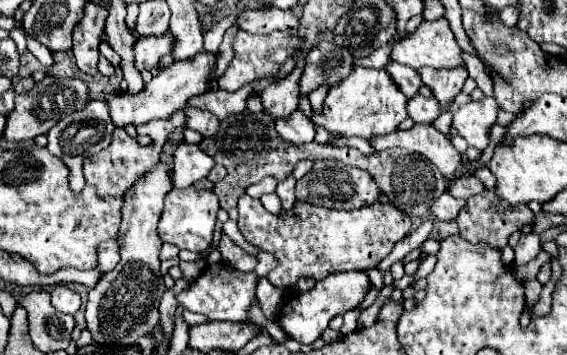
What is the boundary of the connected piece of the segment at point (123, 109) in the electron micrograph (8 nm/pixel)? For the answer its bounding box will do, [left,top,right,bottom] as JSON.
[107,52,215,128]

